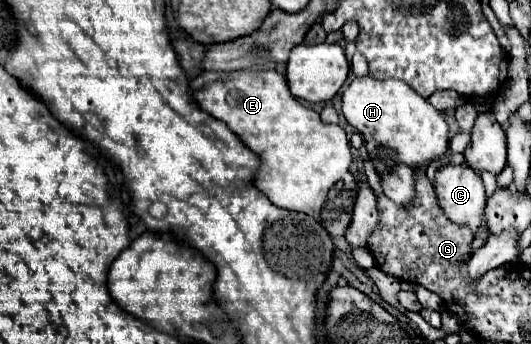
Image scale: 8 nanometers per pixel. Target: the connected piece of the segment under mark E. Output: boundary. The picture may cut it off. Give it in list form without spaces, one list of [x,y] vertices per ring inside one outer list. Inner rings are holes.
[[[235,70],[221,74],[201,72],[197,78],[191,80],[191,90],[193,98],[205,112],[209,112],[217,120],[223,120],[261,158],[263,164],[255,176],[255,186],[275,206],[313,216],[325,226],[325,230],[333,238],[345,236],[357,200],[357,182],[349,170],[353,164],[353,156],[347,142],[347,134],[339,124],[325,124],[313,108],[303,106],[295,96],[291,96],[285,76],[281,76],[277,70]]]

